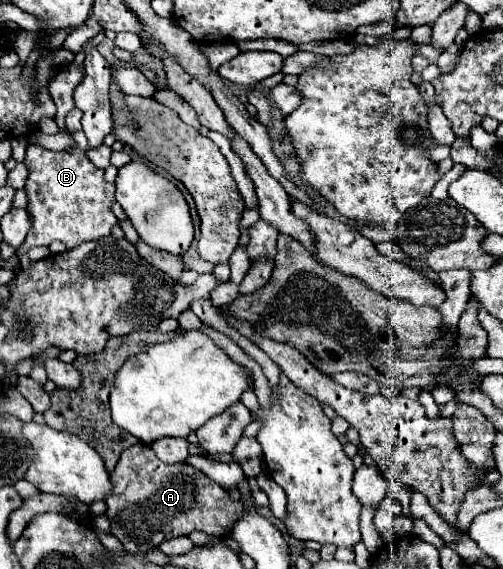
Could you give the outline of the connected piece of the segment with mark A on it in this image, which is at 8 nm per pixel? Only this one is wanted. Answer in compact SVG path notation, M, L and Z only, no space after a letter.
M142 443L122 453L116 469L110 473L110 481L114 491L106 499L106 517L110 521L110 533L128 553L146 553L166 539L192 531L226 537L244 511L244 505L238 499L232 499L216 481L188 463L162 463L154 451Z

